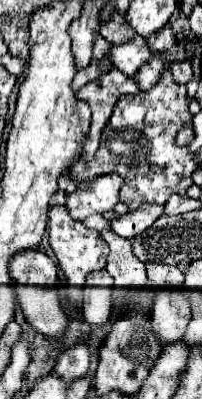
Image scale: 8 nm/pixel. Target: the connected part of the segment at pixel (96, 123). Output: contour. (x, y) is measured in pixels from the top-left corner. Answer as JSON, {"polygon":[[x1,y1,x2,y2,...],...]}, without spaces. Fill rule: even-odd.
{"polygon":[[110,69,102,77,86,83,82,89,76,91,76,99,88,103,90,111,92,111,90,131,88,131,86,141,82,145,80,157,84,157,86,161,90,161,94,157,94,153,98,149,100,133,102,133,104,125,108,123,118,97,134,95,138,91,140,89,138,89,138,83,134,81,134,77,122,75,118,69]]}

